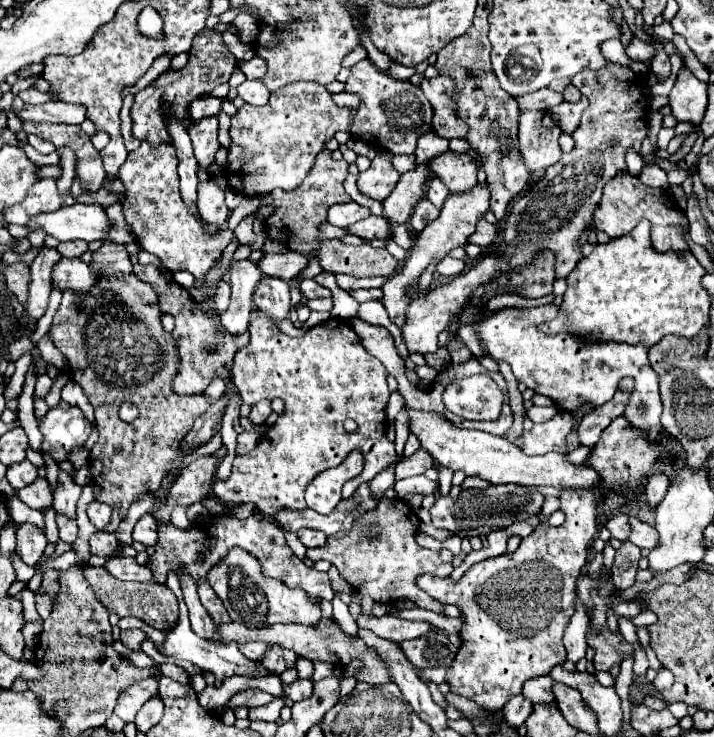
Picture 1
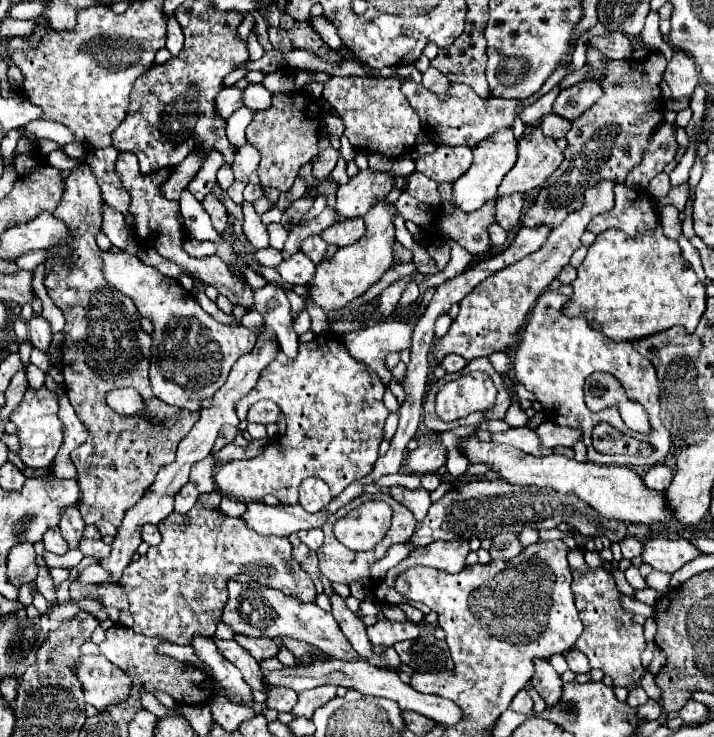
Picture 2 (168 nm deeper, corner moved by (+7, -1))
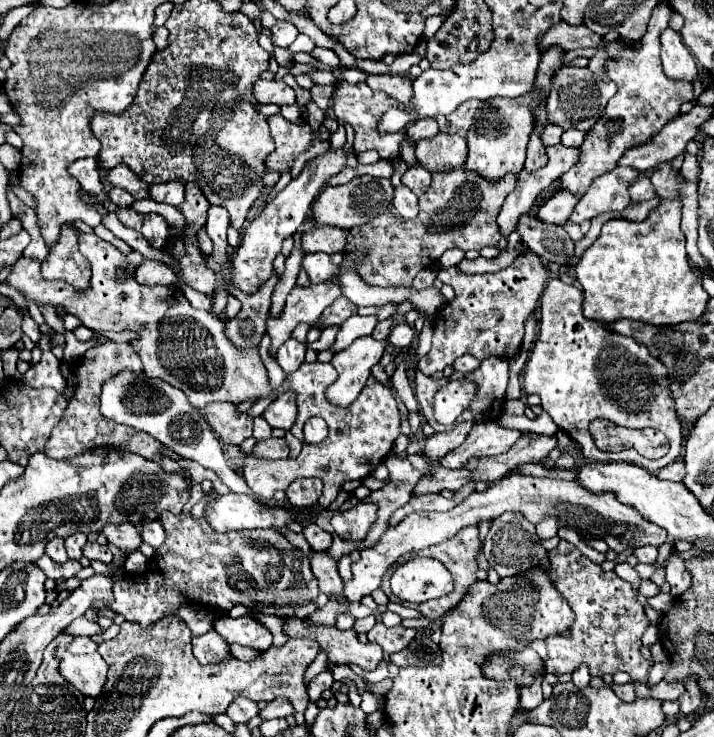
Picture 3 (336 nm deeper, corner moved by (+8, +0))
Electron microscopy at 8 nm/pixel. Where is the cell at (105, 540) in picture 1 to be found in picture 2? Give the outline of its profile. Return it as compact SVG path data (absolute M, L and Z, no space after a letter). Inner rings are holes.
M83 537L79 543L79 549L83 555L87 557L95 557L95 559L105 559L111 551L111 547L107 543L103 543L101 539L87 539Z

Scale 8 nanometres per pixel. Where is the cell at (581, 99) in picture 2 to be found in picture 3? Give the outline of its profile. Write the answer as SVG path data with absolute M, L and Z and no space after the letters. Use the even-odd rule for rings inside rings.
M562 66L554 78L552 78L552 90L548 96L548 122L560 126L562 130L582 130L588 132L592 126L604 116L604 108L608 100L616 94L616 84L606 78L606 82L590 72L588 68L578 68L578 66Z

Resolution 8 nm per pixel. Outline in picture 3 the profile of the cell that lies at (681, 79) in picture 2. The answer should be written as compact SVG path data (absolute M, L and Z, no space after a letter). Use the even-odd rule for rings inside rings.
M668 26L660 34L660 44L662 44L662 66L666 76L676 80L690 80L690 82L698 78L698 68L692 58L692 52L684 46L678 32L674 32Z

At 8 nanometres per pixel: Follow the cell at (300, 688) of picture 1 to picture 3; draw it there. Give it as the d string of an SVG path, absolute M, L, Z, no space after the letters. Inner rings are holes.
M276 698L272 702L266 704L266 708L260 710L260 718L262 720L272 720L272 718L286 718L288 714L294 714L292 706L288 702L284 702L282 698Z

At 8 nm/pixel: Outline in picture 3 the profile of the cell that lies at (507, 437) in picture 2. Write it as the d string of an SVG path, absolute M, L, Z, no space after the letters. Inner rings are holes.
M496 422L476 424L470 436L456 450L450 450L444 458L440 458L440 466L444 468L464 468L470 458L498 456L512 448L512 444L520 438L522 432L504 428Z

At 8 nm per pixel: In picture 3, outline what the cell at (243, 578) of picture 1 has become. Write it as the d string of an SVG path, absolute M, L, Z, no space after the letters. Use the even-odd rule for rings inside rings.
M296 616L284 620L284 630L288 636L312 636L314 640L318 640L320 648L328 654L328 660L334 664L356 664L362 670L376 670L376 666L384 658L380 646L362 644L354 630L338 630L336 626L306 626L306 622Z

